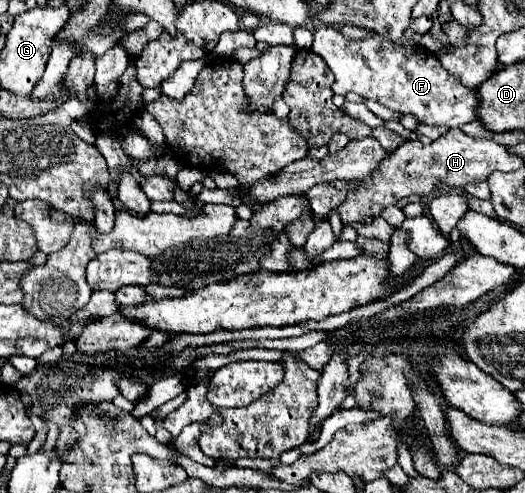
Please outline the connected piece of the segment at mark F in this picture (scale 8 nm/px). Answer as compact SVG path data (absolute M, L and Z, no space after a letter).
M320 27L314 31L312 51L330 67L336 79L332 83L336 95L346 95L350 91L358 93L364 99L378 101L402 115L414 113L418 123L424 125L462 127L464 123L478 119L478 89L470 89L448 75L432 53L426 53L414 43L394 43L380 35L352 41L334 27Z

